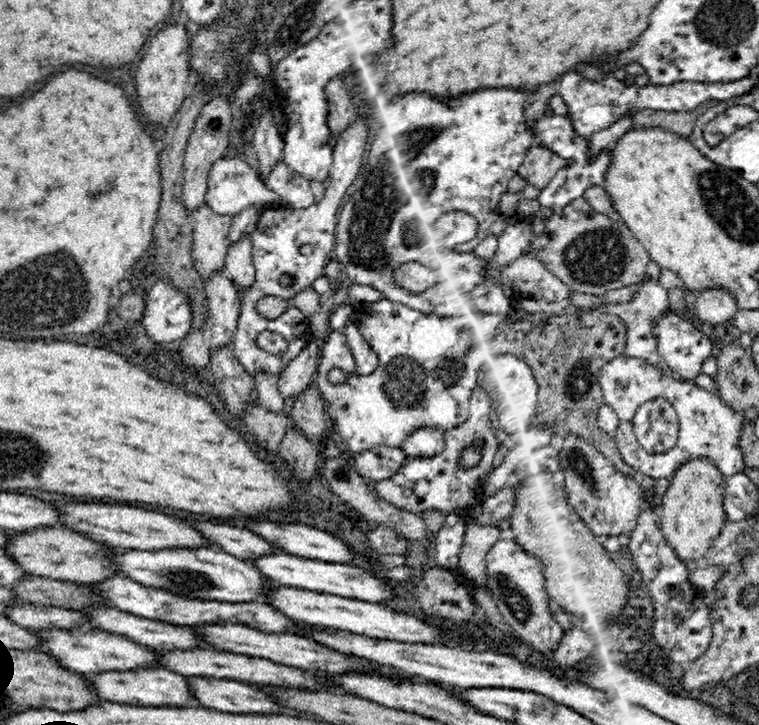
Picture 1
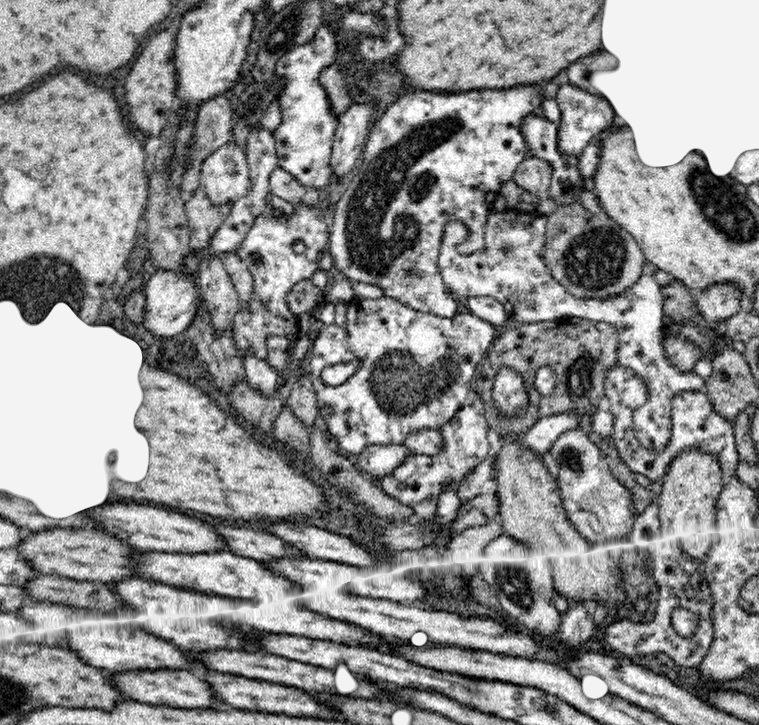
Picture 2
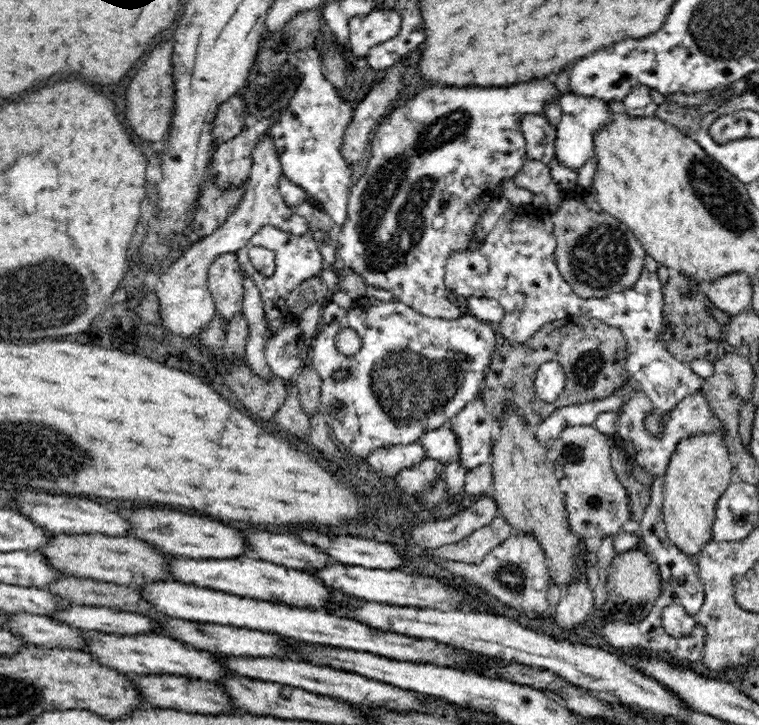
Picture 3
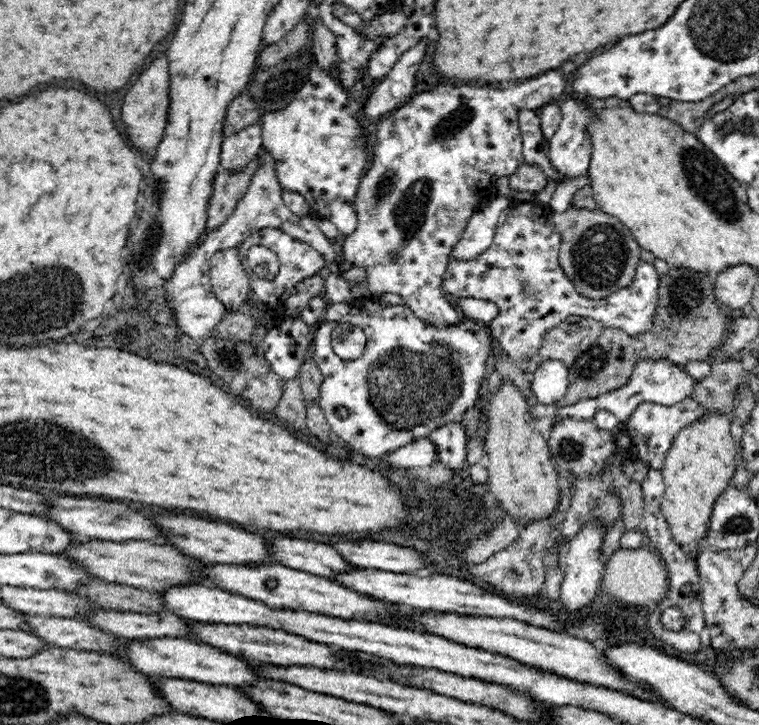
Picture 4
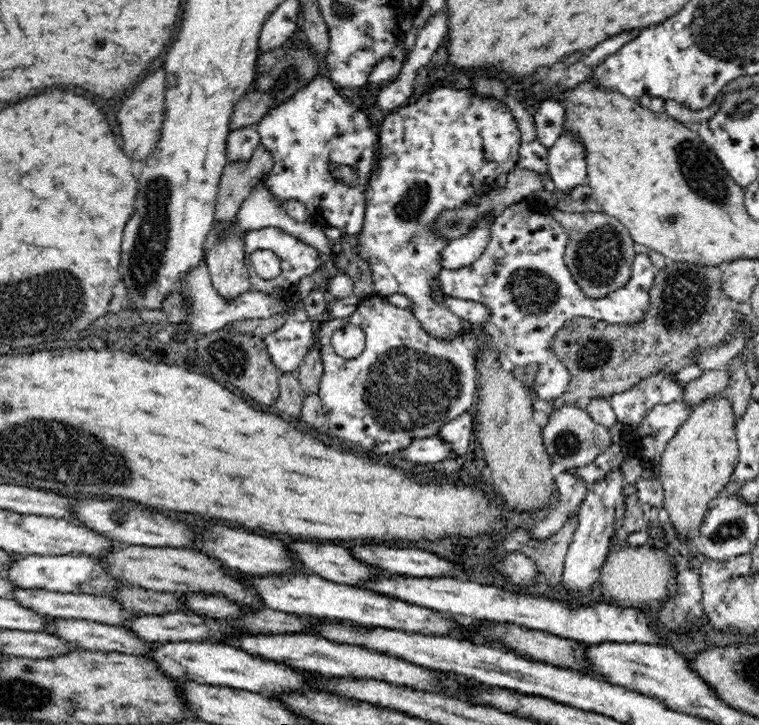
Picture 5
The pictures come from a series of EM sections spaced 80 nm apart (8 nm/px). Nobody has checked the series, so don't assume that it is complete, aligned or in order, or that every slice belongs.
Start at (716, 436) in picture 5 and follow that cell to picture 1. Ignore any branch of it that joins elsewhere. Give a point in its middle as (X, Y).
(691, 515)

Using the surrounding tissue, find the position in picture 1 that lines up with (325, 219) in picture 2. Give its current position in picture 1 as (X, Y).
(332, 223)

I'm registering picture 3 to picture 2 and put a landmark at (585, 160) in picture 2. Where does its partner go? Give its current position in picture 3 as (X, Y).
(590, 160)

